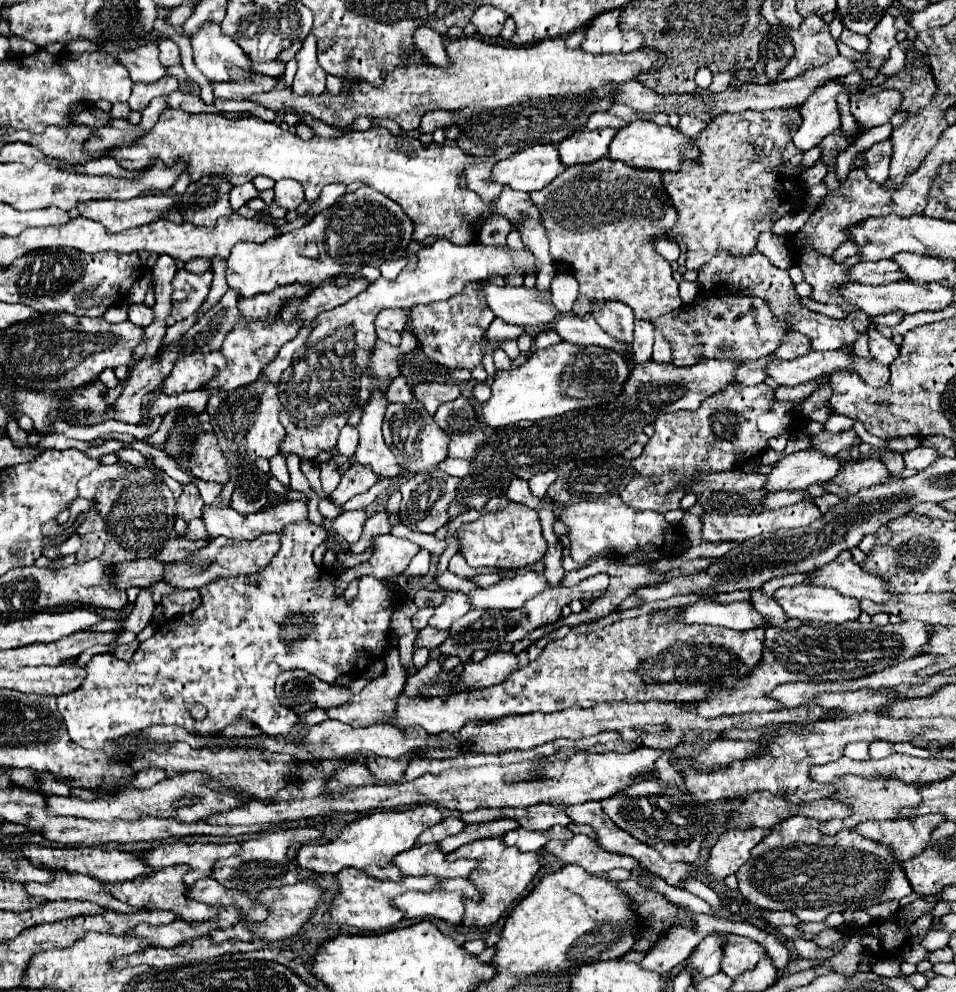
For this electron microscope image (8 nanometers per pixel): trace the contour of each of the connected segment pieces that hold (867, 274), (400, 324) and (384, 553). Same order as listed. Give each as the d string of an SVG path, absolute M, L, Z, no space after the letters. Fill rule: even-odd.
M891 260L859 262L853 266L853 272L849 272L849 276L851 276L851 282L857 282L857 284L887 284L887 282L905 280L905 274Z
M381 310L375 318L377 328L387 328L387 330L397 330L401 332L407 324L407 314L405 310Z
M391 534L377 536L373 542L373 554L367 562L347 568L337 576L337 592L345 592L349 582L359 576L375 576L379 580L385 580L389 576L397 576L403 572L413 558L413 542L409 540L397 540Z

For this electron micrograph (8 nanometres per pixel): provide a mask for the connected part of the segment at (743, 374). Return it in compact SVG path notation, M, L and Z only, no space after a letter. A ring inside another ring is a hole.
M775 356L761 358L761 360L755 360L755 362L745 362L737 370L737 382L739 384L757 384L757 382L763 382L767 378L765 366L769 364L769 360L775 360Z

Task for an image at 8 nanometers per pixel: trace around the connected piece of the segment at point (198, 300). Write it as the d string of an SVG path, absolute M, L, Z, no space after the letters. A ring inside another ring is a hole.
M179 270L173 278L173 312L171 316L179 322L189 318L199 310L199 306L205 302L209 286L211 286L213 274L203 272L201 276L191 276L191 272Z

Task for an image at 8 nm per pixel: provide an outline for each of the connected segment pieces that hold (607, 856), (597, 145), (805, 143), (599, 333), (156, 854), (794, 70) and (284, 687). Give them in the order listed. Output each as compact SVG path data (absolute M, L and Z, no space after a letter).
M577 834L569 840L549 840L545 844L545 850L565 864L577 864L585 868L585 872L591 872L591 876L601 876L617 868L617 860L613 858L617 854L605 852L597 842L589 840L583 834Z
M605 128L601 132L575 132L565 138L557 150L561 156L561 164L591 164L607 154L607 148L615 136L615 128Z
M827 82L825 86L817 88L807 98L807 102L801 106L801 110L799 110L801 112L801 126L793 136L797 150L807 152L807 150L819 146L827 134L841 128L839 106L835 100L839 92L851 94L849 88L845 88L837 82Z
M563 314L561 320L555 322L555 330L559 332L559 336L565 342L571 344L595 344L595 346L603 346L615 352L623 352L625 346L621 342L617 342L613 336L609 336L595 320L593 314L583 316L585 320L581 320L581 316L573 316L573 314Z
M201 842L161 844L161 846L153 848L153 870L161 870L163 866L173 866L173 864L185 864L185 866L189 866L189 872L185 874L185 884L193 884L195 880L211 874L215 860L229 858L237 852L239 852L237 842L229 842L229 844L201 844Z
M811 14L805 16L799 30L791 28L771 28L769 34L761 42L761 56L759 64L753 66L755 70L755 84L773 84L781 80L791 80L801 76L803 72L823 66L825 62L837 56L837 40L829 32L829 24L823 22L819 16Z
M303 670L283 672L277 678L275 692L279 702L297 714L305 714L313 708L337 708L351 700L345 686L331 686Z

